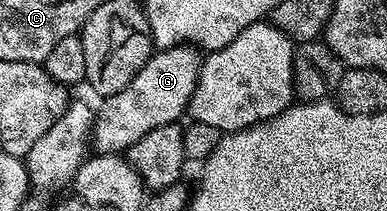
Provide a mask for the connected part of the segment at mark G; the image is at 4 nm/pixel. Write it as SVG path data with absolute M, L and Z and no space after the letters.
M186 43L174 45L171 49L152 52L151 57L145 63L145 67L141 67L141 71L137 71L137 75L131 80L129 87L117 91L117 95L102 98L101 104L103 106L98 106L95 115L94 152L99 155L122 154L130 149L133 143L137 143L137 139L141 139L141 135L149 135L149 131L153 131L162 125L176 124L180 120L178 117L187 113L187 105L191 102L191 96L199 78L200 64L200 54Z

